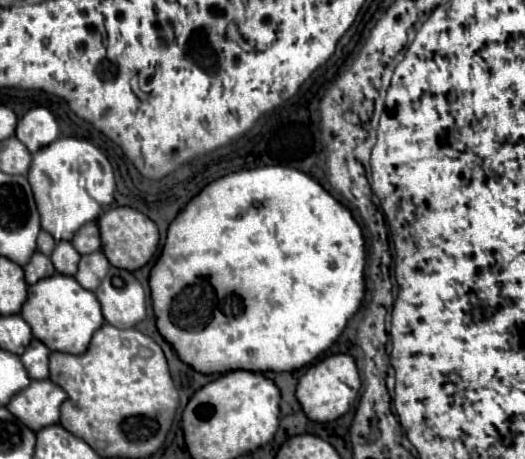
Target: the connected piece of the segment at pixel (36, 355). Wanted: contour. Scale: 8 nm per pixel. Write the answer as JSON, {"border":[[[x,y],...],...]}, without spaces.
{"border":[[[33,340],[25,354],[21,356],[21,362],[29,374],[31,380],[43,380],[43,378],[49,378],[49,348],[43,346],[43,342],[39,340]]]}

